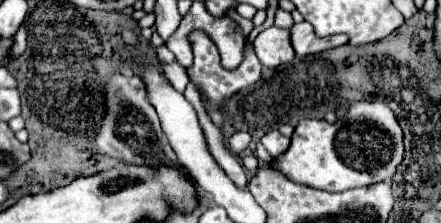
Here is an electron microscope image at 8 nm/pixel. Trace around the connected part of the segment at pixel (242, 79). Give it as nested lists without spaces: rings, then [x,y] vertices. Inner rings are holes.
[[[199,30],[191,32],[189,44],[191,44],[191,50],[193,50],[195,62],[193,62],[193,66],[189,68],[187,74],[189,74],[189,78],[193,80],[193,84],[201,86],[203,94],[209,98],[209,102],[211,102],[217,110],[221,110],[221,104],[223,104],[231,94],[239,92],[241,88],[245,88],[245,86],[249,86],[249,84],[255,84],[255,82],[261,78],[261,64],[259,64],[255,52],[253,52],[253,46],[247,46],[247,56],[245,56],[245,60],[243,60],[243,66],[239,66],[235,72],[229,72],[229,70],[225,70],[225,68],[221,66],[217,46],[213,44],[213,40],[211,40],[205,32],[199,32]]]

